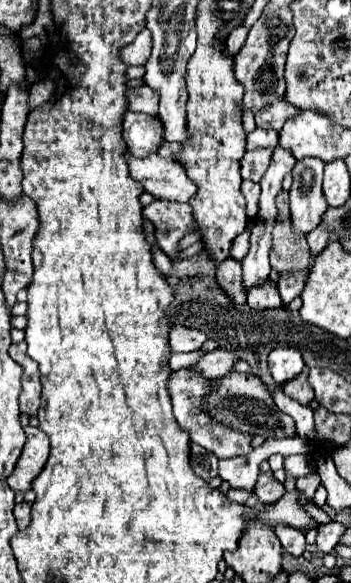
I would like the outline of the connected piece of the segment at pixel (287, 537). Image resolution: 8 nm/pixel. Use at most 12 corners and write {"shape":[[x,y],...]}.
{"shape":[[276,526],[286,552],[302,556],[306,540],[300,530]]}

